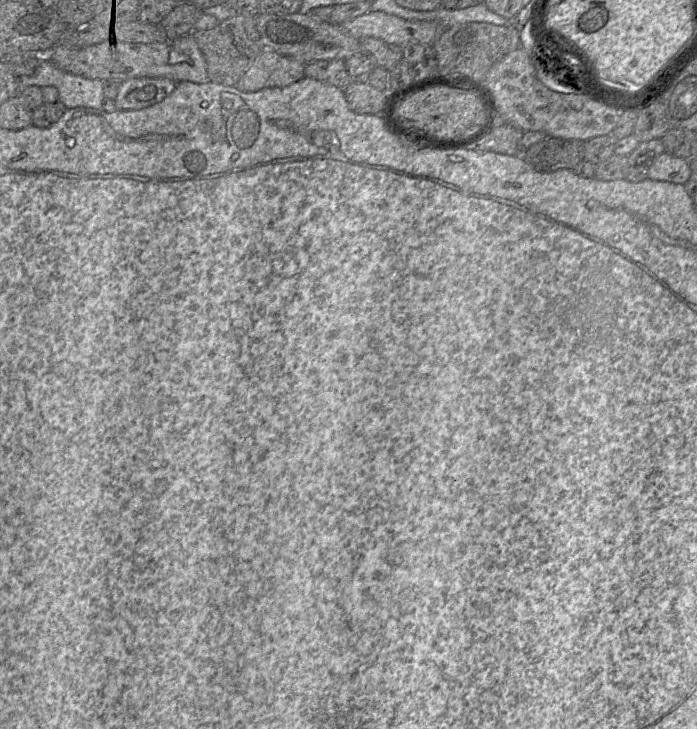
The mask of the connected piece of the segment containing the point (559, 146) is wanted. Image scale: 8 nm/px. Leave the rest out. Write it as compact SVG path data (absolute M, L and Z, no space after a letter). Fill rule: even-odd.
M547 137L521 152L524 160L538 172L574 169L584 160L584 142Z

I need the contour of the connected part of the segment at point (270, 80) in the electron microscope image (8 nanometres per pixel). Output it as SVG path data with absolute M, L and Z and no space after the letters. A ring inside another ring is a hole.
M263 49L249 66L236 87L245 92L285 87L305 77L305 66L299 61Z

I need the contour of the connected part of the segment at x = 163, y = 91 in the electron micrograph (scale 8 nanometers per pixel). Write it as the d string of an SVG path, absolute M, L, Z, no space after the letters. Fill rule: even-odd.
M133 78L120 82L114 101L119 110L140 110L163 101L176 86L177 82L168 78Z

